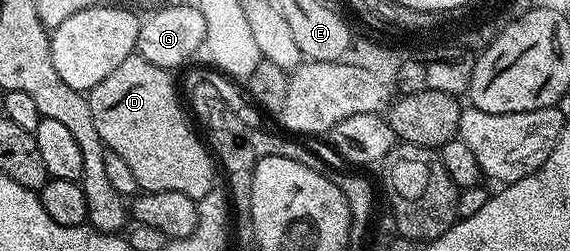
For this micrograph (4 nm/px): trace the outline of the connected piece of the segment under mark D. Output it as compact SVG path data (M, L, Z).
M132 55L124 59L112 75L100 79L100 83L89 90L92 119L107 150L124 159L132 171L139 190L148 193L180 191L200 199L216 188L216 161L204 141L202 146L201 139L190 130L186 122L187 110L182 110L170 77L173 76L167 70L148 63L143 57Z

